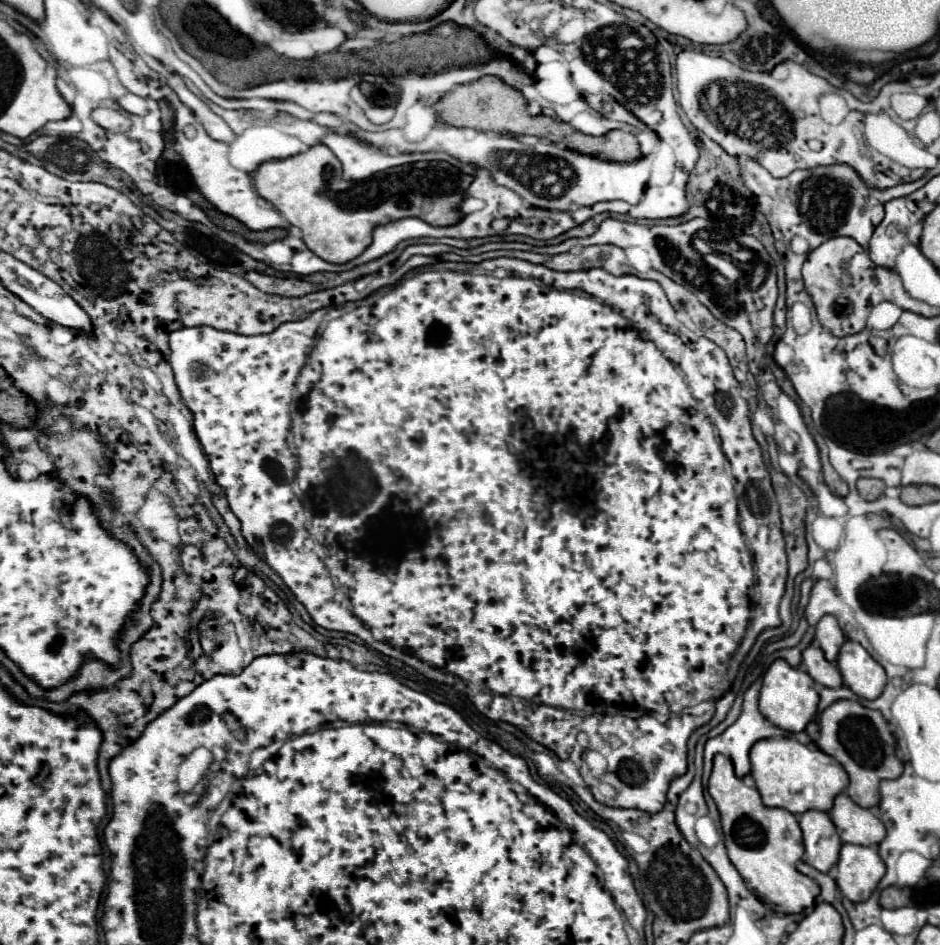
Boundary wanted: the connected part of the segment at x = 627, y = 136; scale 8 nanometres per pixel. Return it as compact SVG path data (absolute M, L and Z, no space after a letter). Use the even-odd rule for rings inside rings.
M611 130L605 136L597 138L597 152L593 154L607 154L609 160L629 162L629 160L637 160L641 152L637 138L631 132Z

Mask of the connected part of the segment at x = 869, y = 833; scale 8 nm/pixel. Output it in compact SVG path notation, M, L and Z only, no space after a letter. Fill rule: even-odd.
M839 794L835 798L835 806L829 812L833 824L843 842L875 846L885 838L885 826L879 818L875 818L869 810L853 804L849 796Z

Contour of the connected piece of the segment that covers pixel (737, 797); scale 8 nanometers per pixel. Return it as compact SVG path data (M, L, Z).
M717 754L713 760L709 794L721 814L729 860L747 882L747 888L761 902L781 908L779 912L783 914L799 914L803 908L813 906L819 896L819 886L795 868L805 852L797 818L783 808L767 808L759 792L735 776L733 762L723 754Z

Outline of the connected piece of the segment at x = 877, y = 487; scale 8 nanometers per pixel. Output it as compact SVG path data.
M861 478L857 482L857 490L861 494L861 498L865 500L875 500L883 494L885 490L885 482L883 480L877 480L877 478Z

